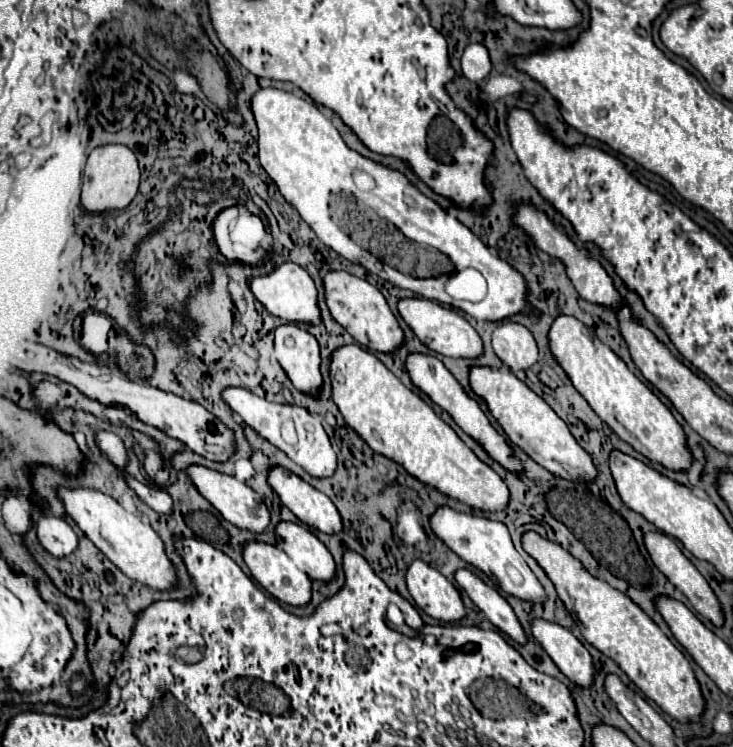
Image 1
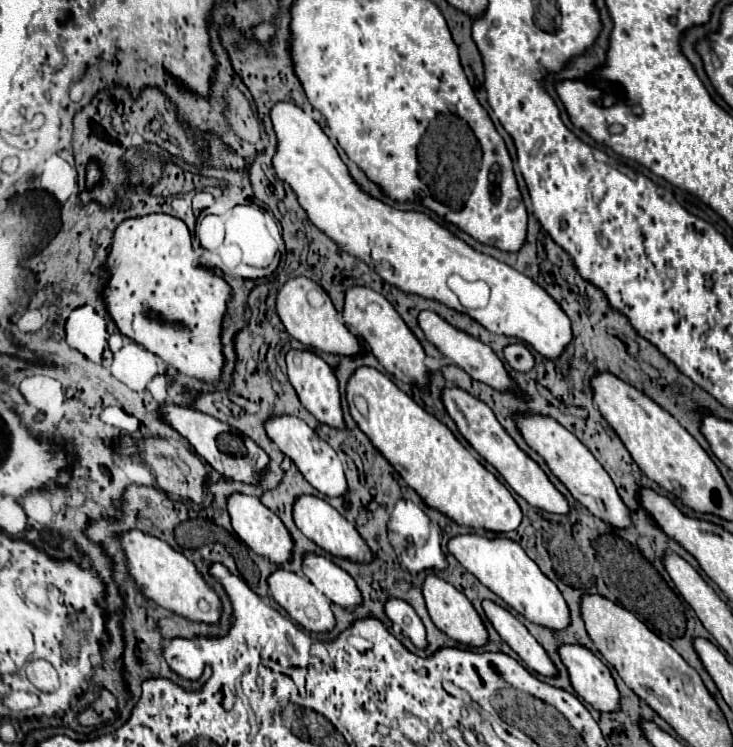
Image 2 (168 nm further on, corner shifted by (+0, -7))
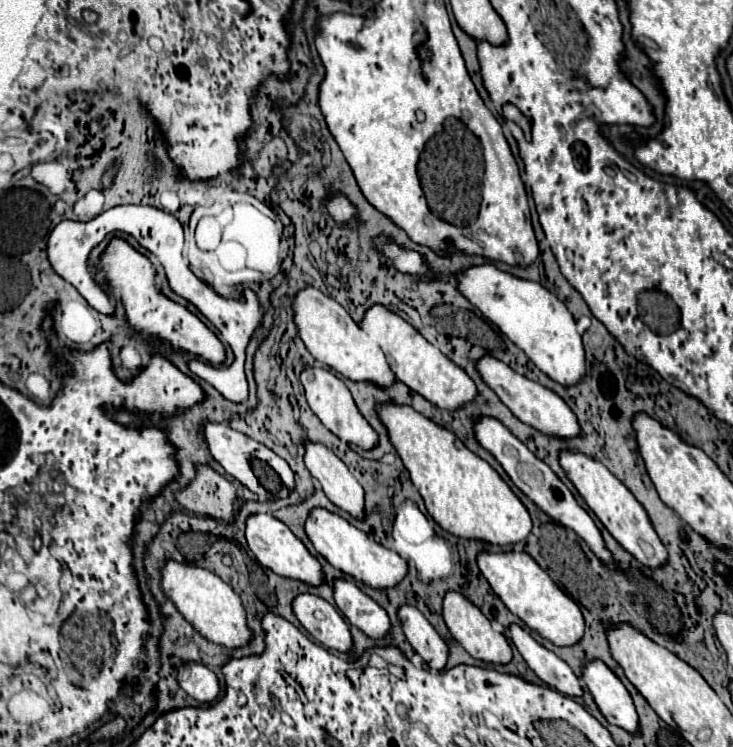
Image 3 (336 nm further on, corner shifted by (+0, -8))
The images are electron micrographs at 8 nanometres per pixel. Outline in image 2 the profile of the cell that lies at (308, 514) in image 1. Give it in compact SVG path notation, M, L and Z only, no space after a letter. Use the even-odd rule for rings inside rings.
M297 496L295 504L293 504L293 520L297 524L297 528L309 538L313 540L317 546L321 546L325 552L333 554L333 556L341 556L341 558L349 558L355 562L367 562L371 560L371 552L367 548L367 544L363 542L363 538L359 536L359 532L355 530L353 524L349 524L333 506L329 506L323 498L317 496Z

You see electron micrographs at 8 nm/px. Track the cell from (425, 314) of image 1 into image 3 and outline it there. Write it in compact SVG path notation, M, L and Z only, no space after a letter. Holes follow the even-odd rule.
M485 355L477 363L477 369L479 369L483 381L499 395L499 399L511 409L511 413L517 419L521 419L525 425L529 425L529 427L545 433L545 435L553 435L557 439L573 439L573 437L581 435L581 425L577 423L577 415L571 411L571 407L555 391L519 375L509 365L495 359L493 355Z

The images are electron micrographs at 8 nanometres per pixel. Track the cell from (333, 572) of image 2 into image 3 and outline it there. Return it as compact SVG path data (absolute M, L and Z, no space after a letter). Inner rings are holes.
M335 579L335 603L351 625L371 639L383 639L391 633L391 621L383 607L367 597L353 581Z

